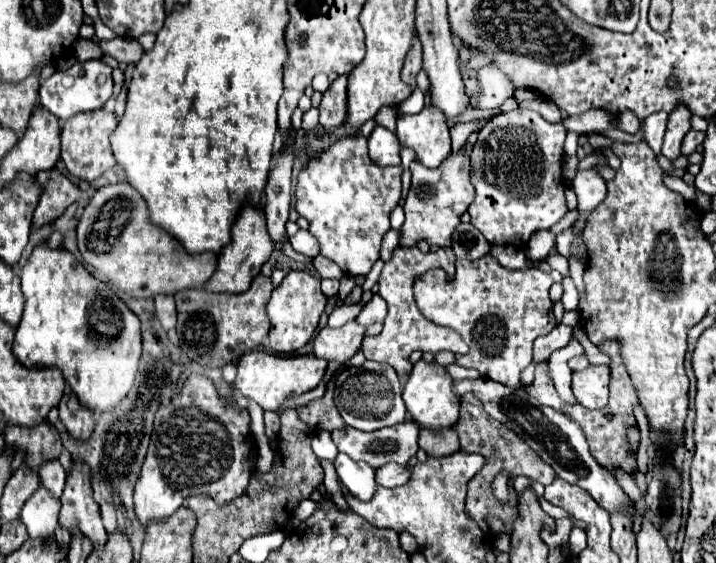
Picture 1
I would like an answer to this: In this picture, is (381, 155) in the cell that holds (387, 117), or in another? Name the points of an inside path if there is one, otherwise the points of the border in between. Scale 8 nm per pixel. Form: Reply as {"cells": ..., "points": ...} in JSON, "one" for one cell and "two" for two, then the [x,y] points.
{"cells":"two","points":[[378,125],[383,125],[383,128],[386,128],[387,130],[390,130],[391,132],[395,133]]}

